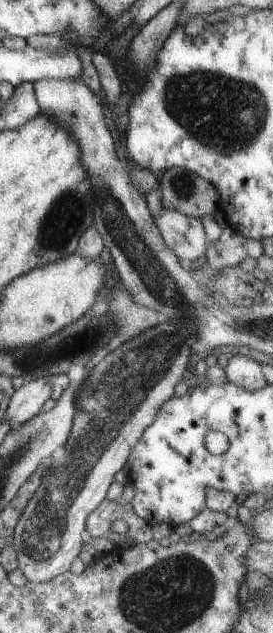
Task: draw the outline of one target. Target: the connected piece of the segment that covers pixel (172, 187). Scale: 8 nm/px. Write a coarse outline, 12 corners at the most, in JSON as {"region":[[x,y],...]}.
{"region":[[191,170],[159,177],[161,207],[197,218],[219,195]]}

